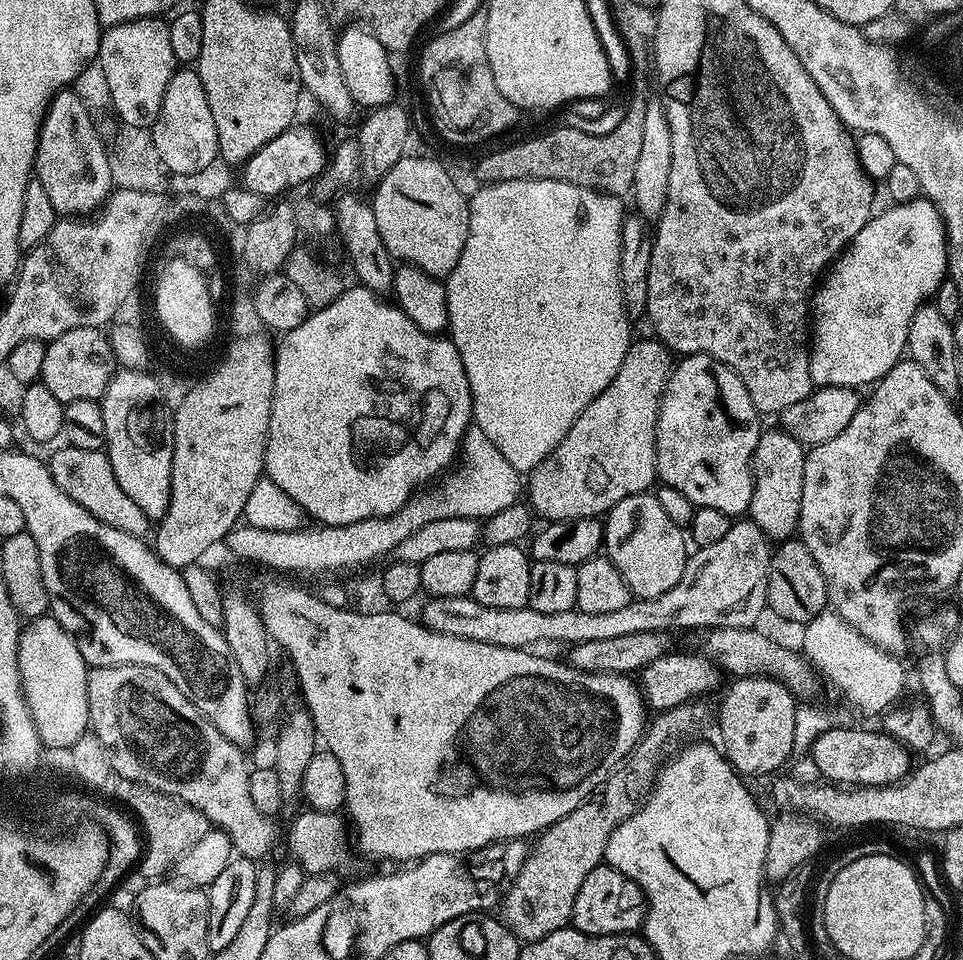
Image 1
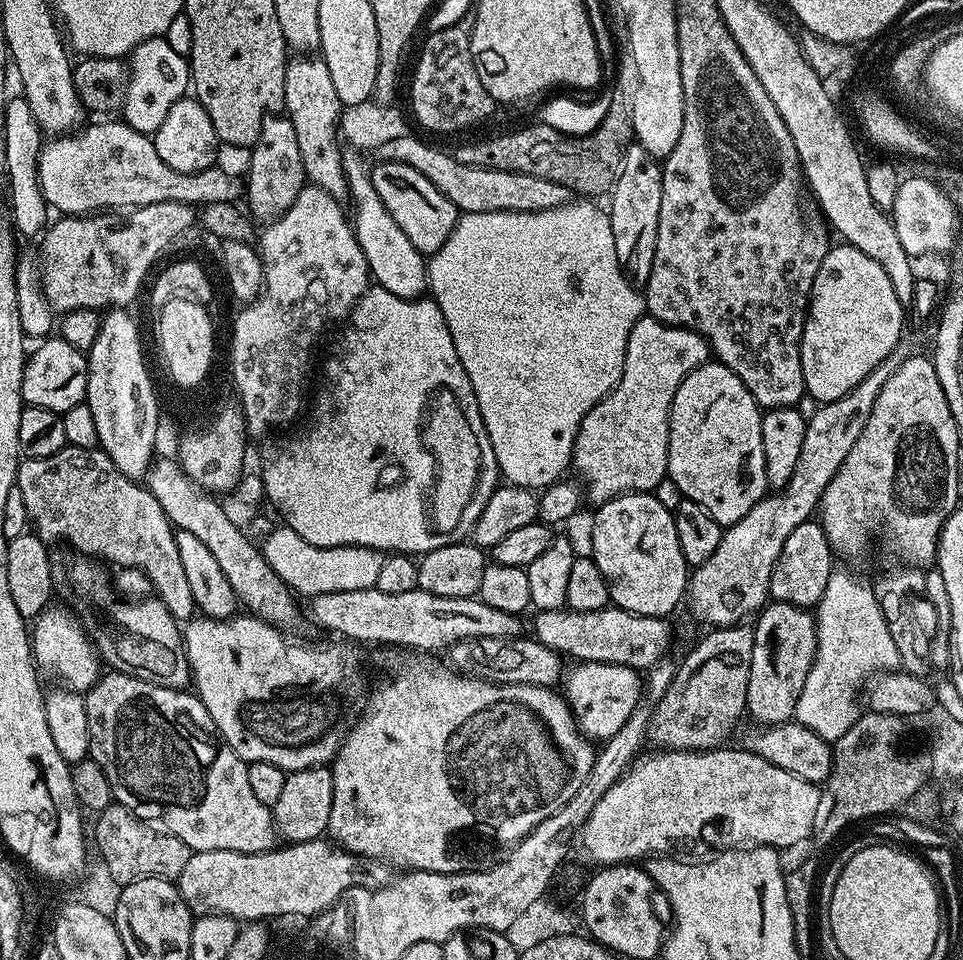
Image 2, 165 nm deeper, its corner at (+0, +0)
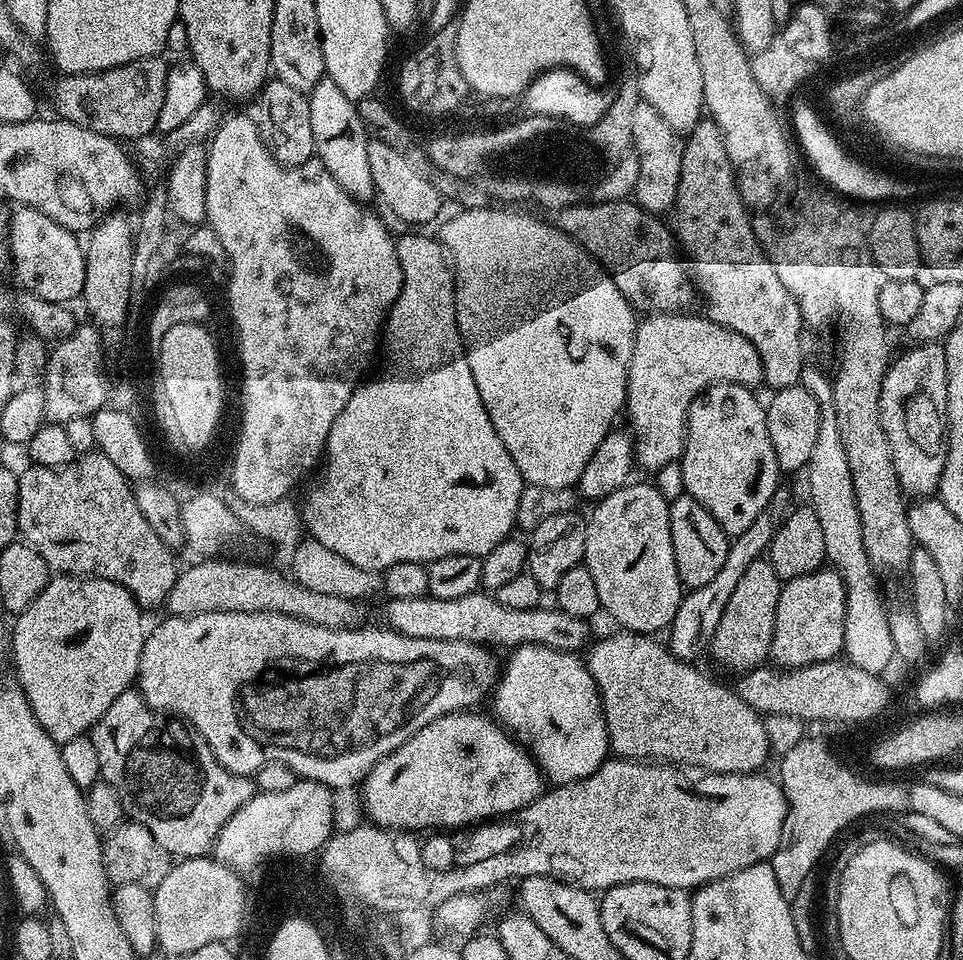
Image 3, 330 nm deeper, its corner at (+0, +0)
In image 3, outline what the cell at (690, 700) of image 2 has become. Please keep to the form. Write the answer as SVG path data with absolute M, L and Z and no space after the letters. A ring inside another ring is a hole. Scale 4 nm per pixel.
M761 558L759 560L753 560L750 566L746 566L746 574L742 574L742 578L738 578L738 586L734 586L734 594L730 594L730 602L726 602L726 610L722 613L721 621L718 624L717 630L713 634L713 638L710 645L710 654L721 664L724 668L729 668L730 671L736 672L735 674L743 674L745 672L751 672L752 669L761 667L769 659L772 650L772 639L774 638L774 614L776 613L776 607L778 606L778 594L780 593L780 585L782 581L780 576L774 570L774 566L767 559Z

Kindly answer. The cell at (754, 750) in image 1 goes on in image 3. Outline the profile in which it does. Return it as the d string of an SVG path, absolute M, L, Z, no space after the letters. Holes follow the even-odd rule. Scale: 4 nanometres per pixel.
M822 566L816 572L802 574L793 580L783 581L778 594L778 606L774 614L774 638L770 660L777 669L805 668L823 660L837 659L844 651L844 627L846 626L847 594L843 578L831 567Z

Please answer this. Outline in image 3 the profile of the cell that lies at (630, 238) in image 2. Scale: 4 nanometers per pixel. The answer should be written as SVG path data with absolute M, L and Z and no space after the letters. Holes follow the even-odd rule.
M640 103L634 106L634 134L632 135L632 148L638 158L638 180L634 200L653 214L662 214L673 207L678 194L678 182L682 174L682 154L684 153L684 140L681 133L674 131L654 110L654 106Z

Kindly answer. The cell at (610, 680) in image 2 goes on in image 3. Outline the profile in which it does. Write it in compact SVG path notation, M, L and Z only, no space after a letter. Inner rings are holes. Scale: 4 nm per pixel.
M523 644L521 648L513 648L509 656L512 657L509 658L508 664L506 660L503 665L494 695L491 697L492 704L496 707L495 719L511 729L521 741L532 739L530 751L536 763L540 765L541 773L549 781L552 779L553 785L575 783L594 774L604 761L609 759L610 745L604 706L600 702L600 692L587 663L581 657L579 660L579 655L559 652L537 644Z

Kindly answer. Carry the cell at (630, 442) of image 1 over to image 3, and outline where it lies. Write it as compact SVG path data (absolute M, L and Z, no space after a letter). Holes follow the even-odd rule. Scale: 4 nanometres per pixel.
M683 311L653 312L637 323L634 350L630 354L628 385L626 386L626 417L632 423L636 464L644 467L648 474L655 474L667 464L674 464L684 454L684 437L688 435L688 411L694 398L711 384L759 385L764 378L758 350L734 330L708 319L703 314L684 316Z

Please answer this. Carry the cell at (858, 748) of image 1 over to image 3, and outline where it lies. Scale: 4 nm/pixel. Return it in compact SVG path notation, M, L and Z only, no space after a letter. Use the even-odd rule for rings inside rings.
M616 630L613 636L593 643L587 649L586 663L600 692L604 717L608 727L608 743L617 757L637 761L671 762L676 766L693 764L705 773L726 774L759 773L772 752L772 743L766 734L765 717L742 702L731 687L711 680L699 672L695 663L680 659L648 634Z

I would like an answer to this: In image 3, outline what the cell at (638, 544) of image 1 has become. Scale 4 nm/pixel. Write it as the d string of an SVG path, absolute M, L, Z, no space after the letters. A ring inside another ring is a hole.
M629 482L623 488L614 490L605 500L599 501L587 517L586 550L583 563L587 564L594 582L598 586L601 609L617 620L621 629L641 634L656 634L659 628L667 629L682 597L682 585L678 566L674 562L674 546L670 538L669 501L658 494L651 484Z

